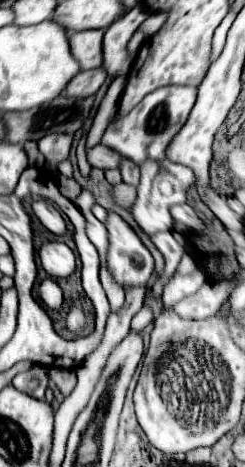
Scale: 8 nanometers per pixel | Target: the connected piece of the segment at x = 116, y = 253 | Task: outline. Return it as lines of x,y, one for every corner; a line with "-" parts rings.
116,211
108,213
110,233
108,267
120,285
148,285
154,271
154,257
134,227

